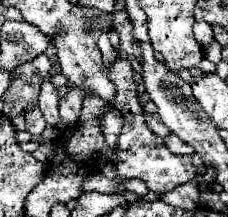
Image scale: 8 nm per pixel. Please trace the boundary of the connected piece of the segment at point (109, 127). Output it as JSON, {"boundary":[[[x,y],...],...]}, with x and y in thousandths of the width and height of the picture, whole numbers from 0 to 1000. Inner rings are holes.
{"boundary":[[[478,498],[478,516],[443,544],[443,562],[452,562],[461,645],[469,645],[478,664],[513,664],[513,627],[522,627],[522,608],[531,608],[531,590],[539,590],[539,553],[531,553],[522,516],[513,516],[504,498]]]}

